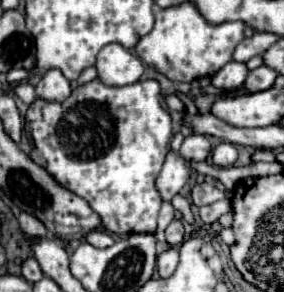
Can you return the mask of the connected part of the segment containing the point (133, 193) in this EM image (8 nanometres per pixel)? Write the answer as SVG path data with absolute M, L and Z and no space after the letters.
M99 78L91 80L89 84L83 84L79 86L77 90L71 92L71 96L65 100L65 102L47 102L47 100L35 100L31 106L29 106L29 112L27 112L27 120L29 120L29 128L31 128L31 140L35 144L35 148L39 150L39 154L45 158L47 162L47 172L61 184L65 186L67 190L71 190L73 194L81 196L83 200L87 200L87 204L93 208L93 212L101 218L101 226L113 234L135 234L135 232L149 232L153 234L155 228L157 228L157 214L159 214L159 208L161 208L161 196L155 188L155 178L157 174L161 172L161 166L165 162L165 156L169 152L169 140L171 140L171 118L167 114L167 110L163 108L163 102L161 102L161 90L159 90L159 82L155 80L143 80L143 82L135 82L131 86L121 86L121 88L111 88L111 86L105 86Z

